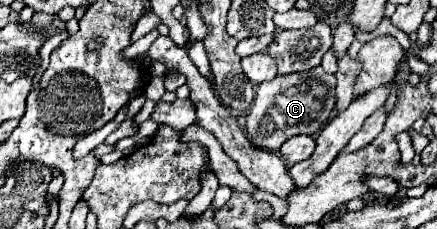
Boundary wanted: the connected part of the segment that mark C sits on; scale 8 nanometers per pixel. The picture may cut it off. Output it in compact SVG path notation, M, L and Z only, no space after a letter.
M321 66L307 72L275 76L257 86L255 100L247 114L247 136L257 148L277 152L281 144L297 134L315 134L331 118L335 106L335 76L329 76Z

